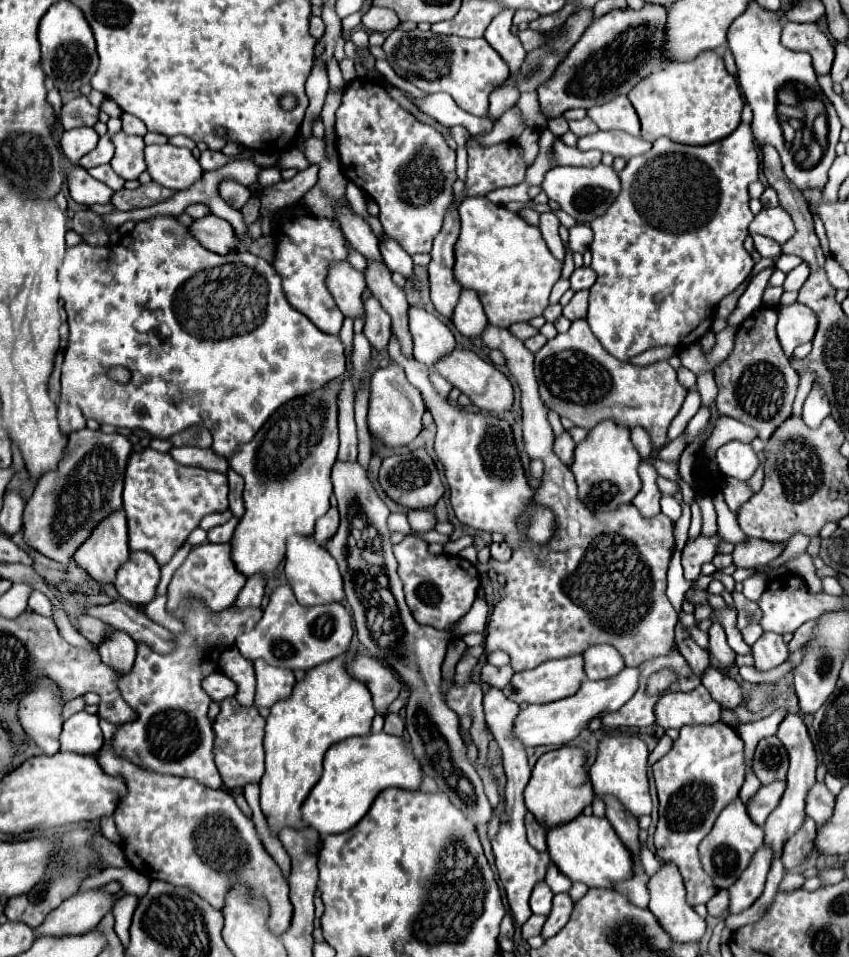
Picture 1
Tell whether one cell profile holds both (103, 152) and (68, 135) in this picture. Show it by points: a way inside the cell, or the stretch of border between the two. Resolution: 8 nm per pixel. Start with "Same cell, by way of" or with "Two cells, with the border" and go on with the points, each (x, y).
Two cells, with the border (78, 164), (85, 154), (95, 149), (100, 137)

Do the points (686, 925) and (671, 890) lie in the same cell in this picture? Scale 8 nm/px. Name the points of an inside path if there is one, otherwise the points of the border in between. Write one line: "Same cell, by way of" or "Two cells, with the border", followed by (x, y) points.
Same cell, by way of (684, 926)

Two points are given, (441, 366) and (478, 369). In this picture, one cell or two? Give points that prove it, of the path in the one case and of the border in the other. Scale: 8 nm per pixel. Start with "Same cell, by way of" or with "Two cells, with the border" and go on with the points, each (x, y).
Same cell, by way of (461, 369)

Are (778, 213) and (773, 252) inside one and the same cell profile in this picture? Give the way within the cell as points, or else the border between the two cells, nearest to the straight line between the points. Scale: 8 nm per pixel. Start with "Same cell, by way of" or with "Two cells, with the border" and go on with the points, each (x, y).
Two cells, with the border (751, 234), (760, 234), (772, 238), (773, 240), (775, 240), (775, 242), (778, 242), (781, 245)

